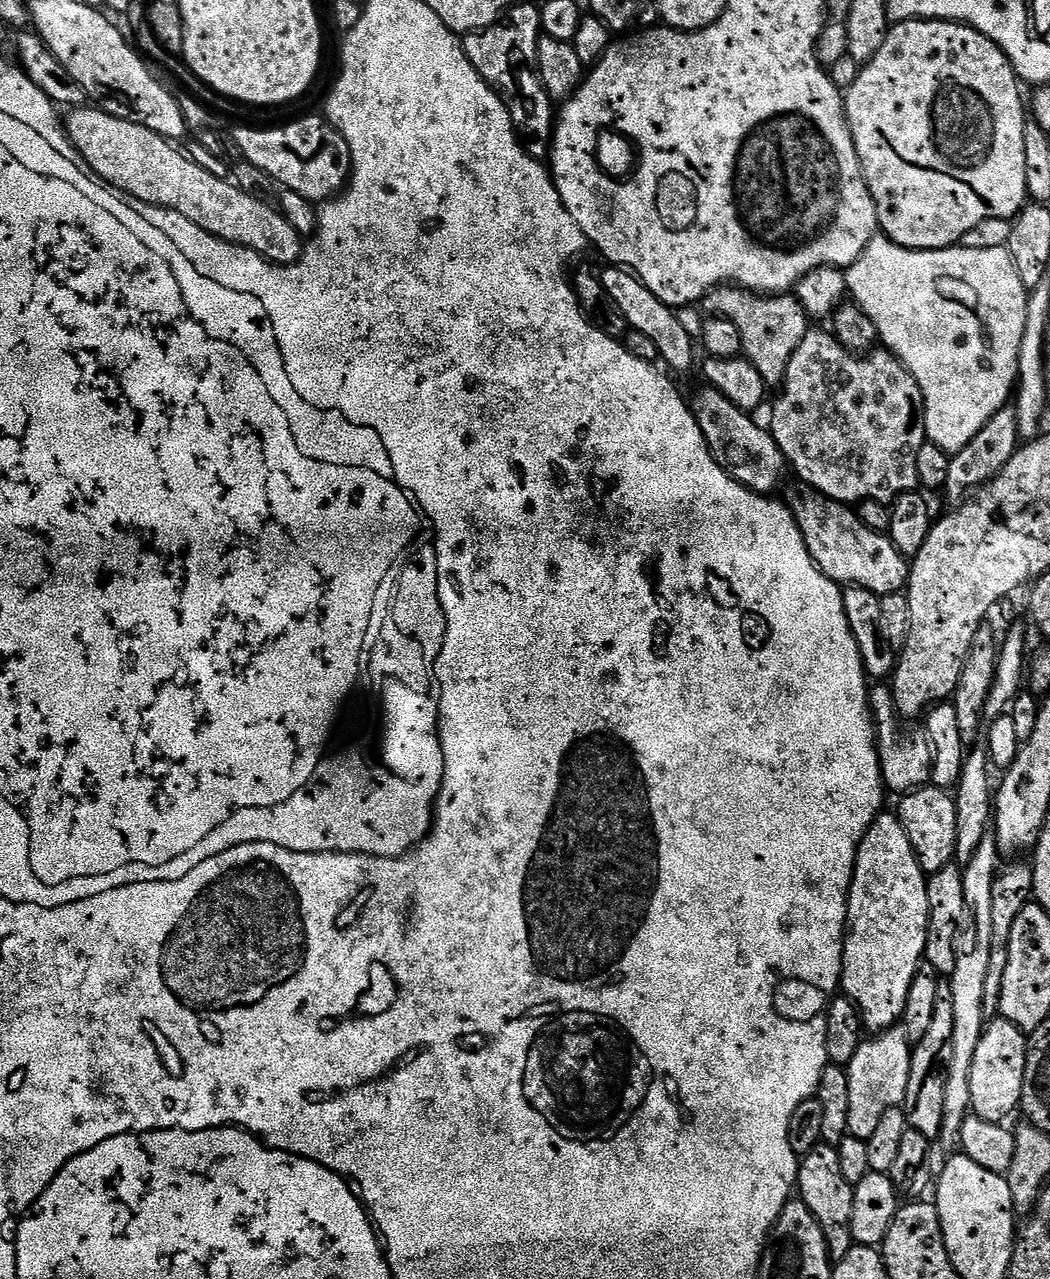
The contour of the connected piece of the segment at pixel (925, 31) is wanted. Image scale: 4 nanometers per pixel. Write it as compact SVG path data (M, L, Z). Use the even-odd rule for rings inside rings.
M901 20L889 27L886 42L882 42L882 50L878 50L878 54L874 54L874 58L870 58L870 62L861 67L854 86L843 93L844 113L852 131L854 146L858 150L870 198L874 198L876 222L883 235L903 248L912 248L915 252L933 252L939 248L959 245L964 235L969 230L974 230L978 222L986 222L986 218L1012 220L1024 209L1030 197L1026 190L1024 145L1026 100L1025 97L1024 100L1020 97L1020 88L1022 89L1021 81L1002 49L993 40L966 24L951 20Z

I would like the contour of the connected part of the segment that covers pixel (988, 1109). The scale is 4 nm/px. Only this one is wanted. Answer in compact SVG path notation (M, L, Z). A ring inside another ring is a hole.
M992 1018L985 1023L984 1033L978 1042L978 1050L974 1050L974 1062L970 1066L970 1102L971 1111L986 1122L999 1124L1007 1121L1007 1116L1020 1107L1022 1098L1022 1082L1026 1074L1026 1058L1028 1057L1029 1037L1014 1022L1003 1018Z

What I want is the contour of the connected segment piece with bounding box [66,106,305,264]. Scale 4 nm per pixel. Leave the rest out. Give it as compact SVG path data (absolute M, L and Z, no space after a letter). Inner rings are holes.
M73 107L67 113L69 116L66 116L66 131L85 164L107 187L141 204L169 208L172 212L182 214L182 218L190 218L194 226L202 226L202 230L206 230L211 236L225 240L228 244L237 244L239 248L249 248L251 252L258 253L272 264L295 264L304 253L305 241L298 234L298 230L294 230L294 226L286 222L279 207L244 193L232 180L214 178L214 174L202 170L202 166L189 160L181 149L179 152L176 149L179 147L173 141L166 140L154 130L137 124L135 119L123 120L122 117L111 116L100 108L90 107Z

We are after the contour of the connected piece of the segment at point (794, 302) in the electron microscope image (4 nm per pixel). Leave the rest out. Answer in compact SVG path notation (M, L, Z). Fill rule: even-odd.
M721 286L704 295L702 308L708 316L721 316L734 322L734 326L738 326L738 334L742 334L743 355L754 366L754 370L762 374L765 385L779 386L784 383L786 366L790 366L790 358L794 356L794 350L798 350L802 338L810 331L810 318L804 313L804 307L795 295L761 294L739 286Z

